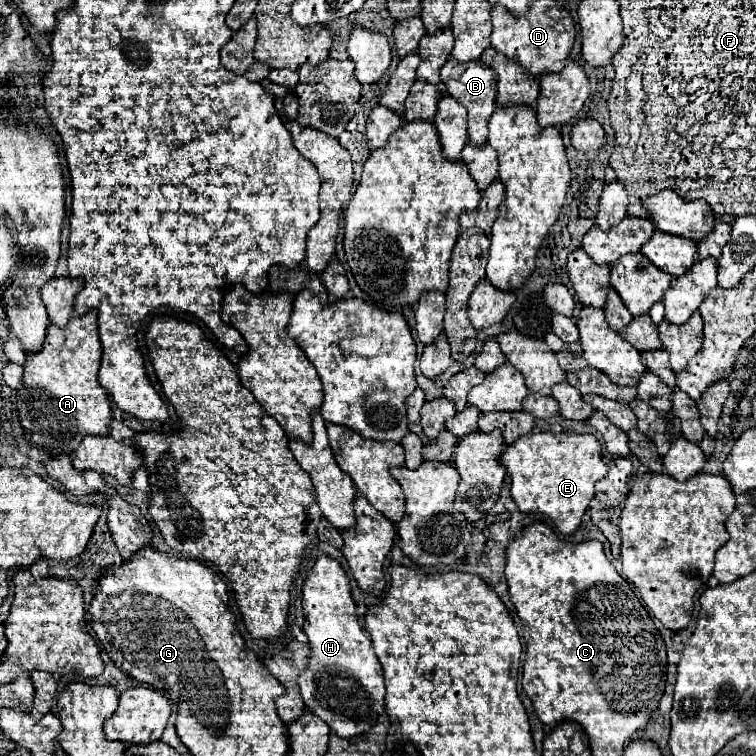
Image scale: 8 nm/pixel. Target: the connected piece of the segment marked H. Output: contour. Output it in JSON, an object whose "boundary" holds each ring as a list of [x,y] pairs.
{"boundary":[[[318,553],[316,563],[308,571],[308,577],[302,587],[302,611],[304,611],[304,627],[302,631],[308,635],[308,645],[310,645],[310,657],[306,669],[298,677],[300,693],[306,703],[306,707],[318,715],[328,727],[344,737],[352,739],[356,735],[366,733],[374,723],[380,713],[384,713],[384,677],[382,677],[382,665],[372,649],[370,635],[368,631],[358,623],[356,617],[356,605],[350,595],[350,579],[346,577],[344,569],[340,563],[326,553]]]}

